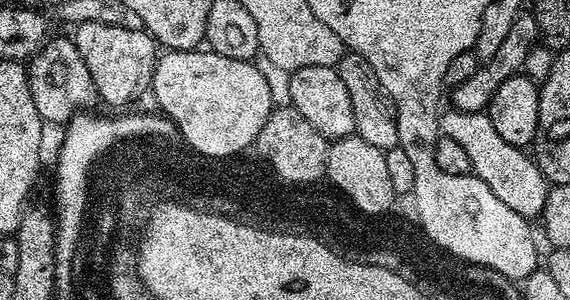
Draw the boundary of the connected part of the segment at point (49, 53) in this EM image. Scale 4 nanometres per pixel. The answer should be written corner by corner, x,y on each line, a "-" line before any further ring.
49,38
44,46
27,60
26,70
30,97
34,97
34,109
38,109
45,124
67,124
75,115
87,112
97,106
98,96
94,77
90,77
90,69
86,69
86,61
82,61
82,53
78,53
75,42
71,38

